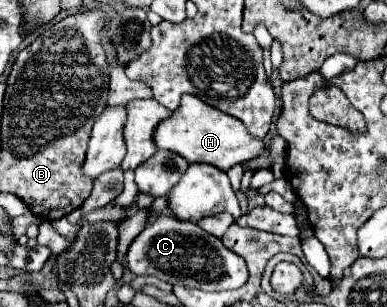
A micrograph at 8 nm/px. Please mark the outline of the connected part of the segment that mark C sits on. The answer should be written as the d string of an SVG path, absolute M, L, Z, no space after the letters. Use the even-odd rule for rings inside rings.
M160 215L154 223L146 225L146 229L132 241L126 253L126 265L134 275L154 275L170 285L204 291L238 289L248 279L244 259L228 251L218 237L208 235L196 223L178 221L168 215Z

